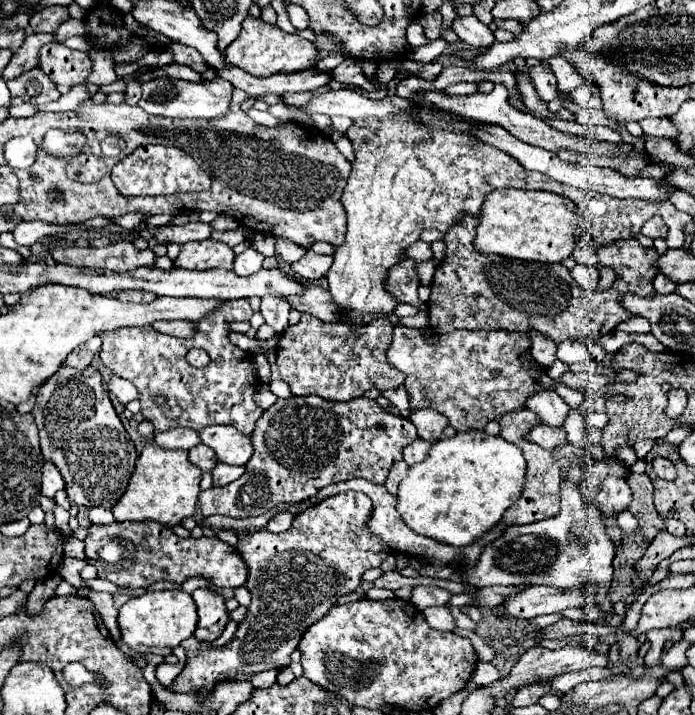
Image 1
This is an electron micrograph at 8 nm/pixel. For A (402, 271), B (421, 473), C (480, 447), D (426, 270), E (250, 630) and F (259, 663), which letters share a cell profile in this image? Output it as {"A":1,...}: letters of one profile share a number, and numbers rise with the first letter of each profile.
{"A":1,"B":2,"C":2,"D":3,"E":4,"F":4}

